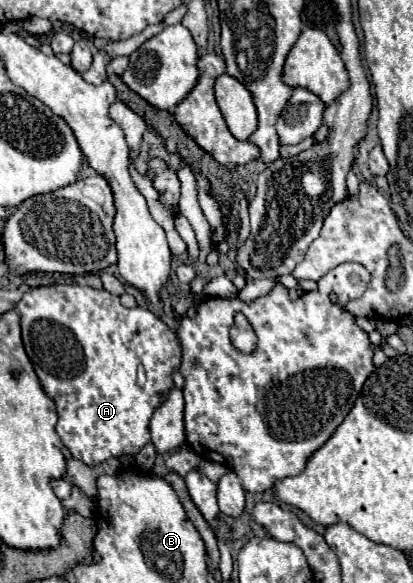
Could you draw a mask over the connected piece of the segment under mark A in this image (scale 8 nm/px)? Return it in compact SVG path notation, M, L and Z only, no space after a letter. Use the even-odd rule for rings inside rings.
M48 285L48 287L36 287L36 289L30 289L22 295L20 303L18 303L18 311L20 311L20 323L22 323L22 341L24 341L24 347L26 347L26 353L30 357L30 361L34 363L34 371L42 383L42 389L44 393L54 399L56 403L56 411L58 411L58 425L56 425L56 433L58 437L62 439L62 443L70 449L72 457L88 463L88 465L98 465L102 463L104 459L110 459L110 457L120 457L120 455L136 455L148 441L150 441L150 431L148 431L148 423L150 423L150 417L154 413L154 409L162 403L166 391L174 385L172 381L172 371L176 367L180 367L180 361L182 361L182 343L180 339L176 337L176 333L162 321L158 319L150 309L142 309L142 307L134 307L134 309L128 309L120 303L120 297L118 295L112 295L108 293L106 289L98 291L98 289L92 289L92 287L80 287L80 285ZM138 371L144 371L146 375L146 381L144 385L138 383Z

